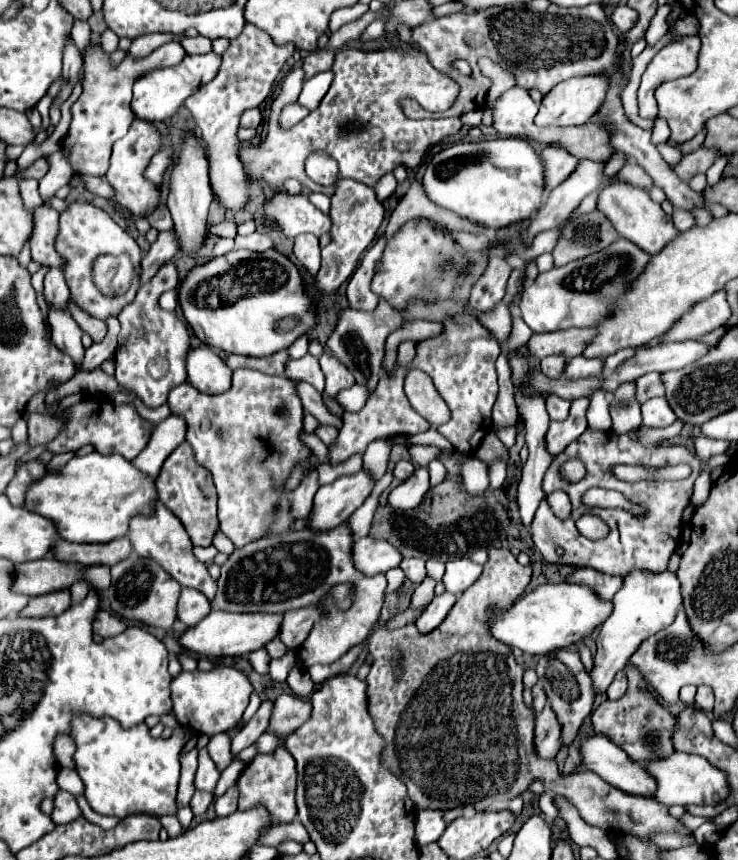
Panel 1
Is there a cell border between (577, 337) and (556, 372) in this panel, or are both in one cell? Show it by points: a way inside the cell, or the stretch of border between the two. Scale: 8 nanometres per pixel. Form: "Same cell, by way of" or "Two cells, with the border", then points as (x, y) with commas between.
Two cells, with the border (541, 361), (543, 358), (552, 355), (560, 355), (560, 357), (565, 357), (566, 359)

